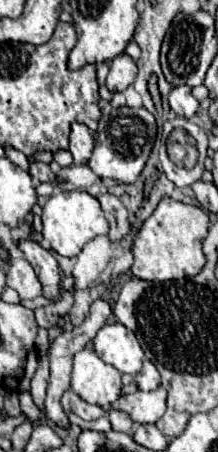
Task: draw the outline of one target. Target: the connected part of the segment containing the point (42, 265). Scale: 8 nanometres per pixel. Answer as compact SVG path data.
M20 242L18 248L22 250L24 258L32 264L40 284L42 284L42 296L48 300L56 300L62 292L62 270L58 266L58 260L52 252L44 250L38 242Z

